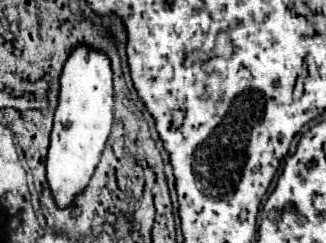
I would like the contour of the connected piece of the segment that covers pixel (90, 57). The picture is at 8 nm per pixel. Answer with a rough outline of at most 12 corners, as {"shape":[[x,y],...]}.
{"shape":[[76,45],[46,159],[58,207],[88,185],[112,127],[112,65]]}

